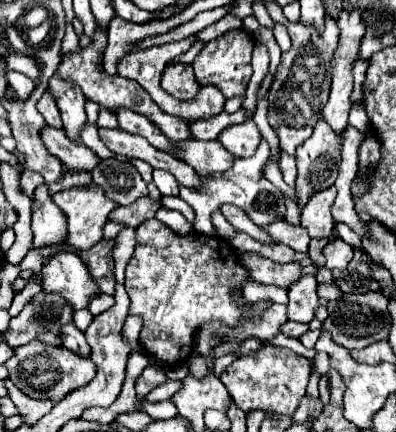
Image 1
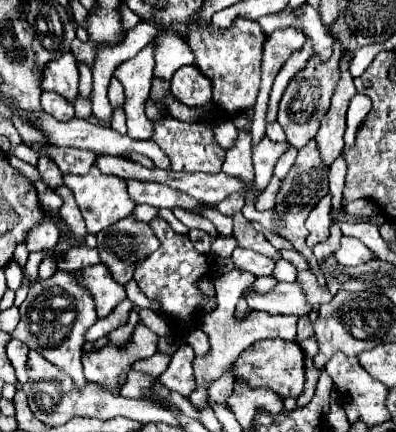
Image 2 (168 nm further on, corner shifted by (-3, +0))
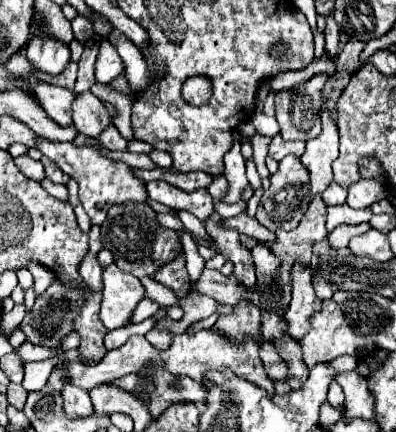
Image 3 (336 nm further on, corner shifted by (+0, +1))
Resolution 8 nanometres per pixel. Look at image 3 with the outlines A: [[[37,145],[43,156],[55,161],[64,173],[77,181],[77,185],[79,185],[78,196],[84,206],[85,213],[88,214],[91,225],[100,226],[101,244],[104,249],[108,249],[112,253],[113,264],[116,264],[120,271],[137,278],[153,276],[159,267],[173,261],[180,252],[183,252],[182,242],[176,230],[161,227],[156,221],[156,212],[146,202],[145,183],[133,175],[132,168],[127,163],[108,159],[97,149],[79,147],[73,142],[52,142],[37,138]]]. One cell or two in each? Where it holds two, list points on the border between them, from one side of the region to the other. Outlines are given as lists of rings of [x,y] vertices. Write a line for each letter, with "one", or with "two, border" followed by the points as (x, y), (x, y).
A: two, border (145, 202), (128, 201), (113, 205), (107, 211), (100, 226)

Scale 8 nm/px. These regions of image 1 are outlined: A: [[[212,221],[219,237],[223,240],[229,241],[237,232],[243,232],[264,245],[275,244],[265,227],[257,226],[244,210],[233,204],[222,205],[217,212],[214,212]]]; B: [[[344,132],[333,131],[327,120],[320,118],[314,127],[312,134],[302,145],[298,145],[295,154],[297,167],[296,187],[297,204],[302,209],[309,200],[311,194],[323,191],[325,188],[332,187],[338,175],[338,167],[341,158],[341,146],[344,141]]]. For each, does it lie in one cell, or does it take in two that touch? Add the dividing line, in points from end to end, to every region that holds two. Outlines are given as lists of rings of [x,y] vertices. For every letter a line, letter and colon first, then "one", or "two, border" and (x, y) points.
A: two, border (219, 209), (223, 217), (237, 231)
B: one

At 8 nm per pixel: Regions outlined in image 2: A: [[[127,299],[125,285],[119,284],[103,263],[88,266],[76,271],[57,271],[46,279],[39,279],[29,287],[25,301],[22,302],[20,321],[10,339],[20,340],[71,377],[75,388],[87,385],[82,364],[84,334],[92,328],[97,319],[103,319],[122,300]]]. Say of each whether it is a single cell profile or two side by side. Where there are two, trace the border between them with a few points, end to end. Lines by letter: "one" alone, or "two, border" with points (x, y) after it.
A: two, border (76, 271), (75, 276), (78, 281), (94, 300), (95, 313), (98, 318)

